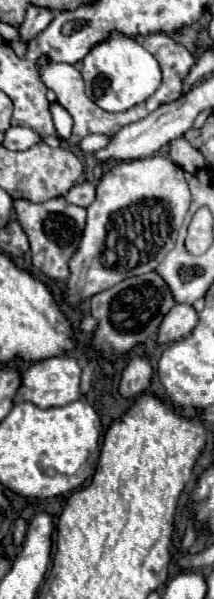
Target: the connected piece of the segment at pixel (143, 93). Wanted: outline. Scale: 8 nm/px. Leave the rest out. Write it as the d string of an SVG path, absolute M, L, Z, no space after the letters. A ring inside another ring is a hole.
M111 34L109 40L91 48L83 58L83 80L87 96L107 112L125 112L145 102L161 84L159 62L135 38Z

